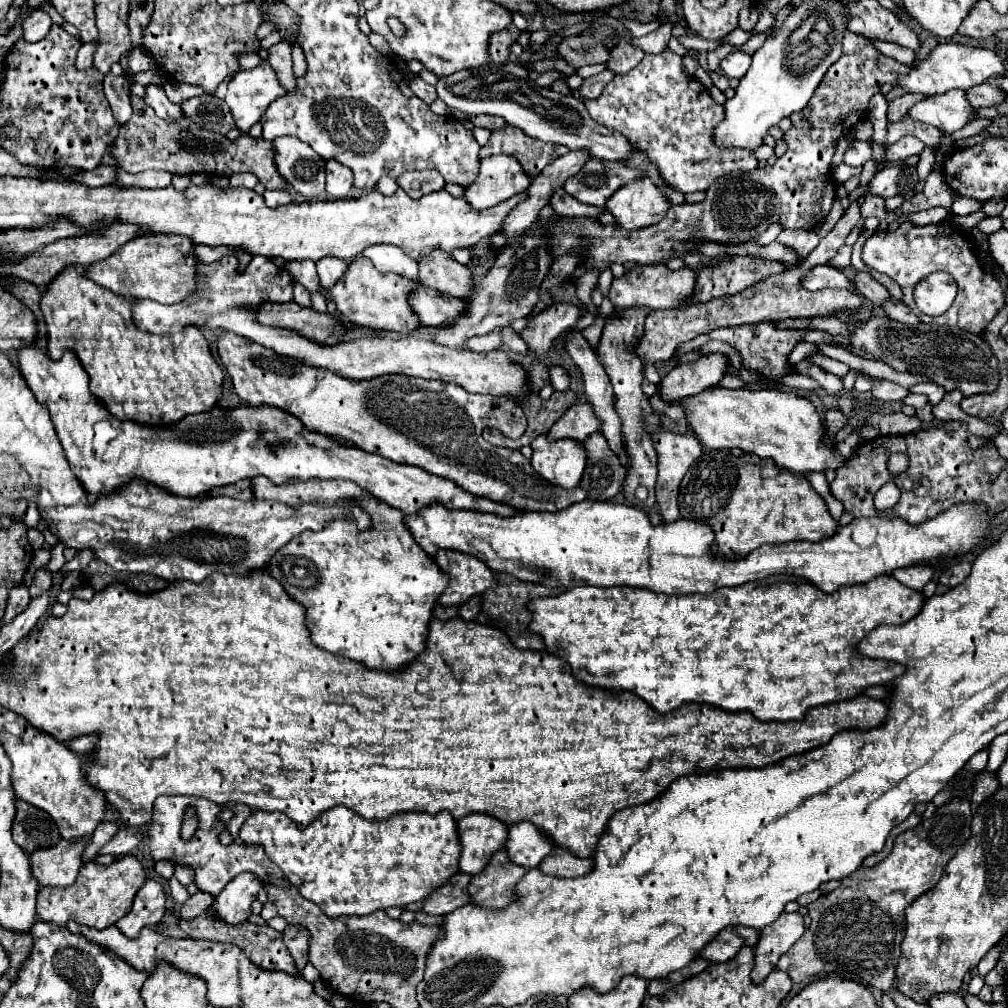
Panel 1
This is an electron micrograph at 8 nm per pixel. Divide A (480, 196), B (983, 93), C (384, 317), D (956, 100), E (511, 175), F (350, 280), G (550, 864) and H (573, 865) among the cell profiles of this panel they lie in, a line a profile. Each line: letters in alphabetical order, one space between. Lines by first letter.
A E
B
C F
D
G H

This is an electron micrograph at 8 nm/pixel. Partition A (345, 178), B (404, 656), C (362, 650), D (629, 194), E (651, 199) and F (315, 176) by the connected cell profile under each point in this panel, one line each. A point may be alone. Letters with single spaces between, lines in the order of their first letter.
A
B C
D E
F

